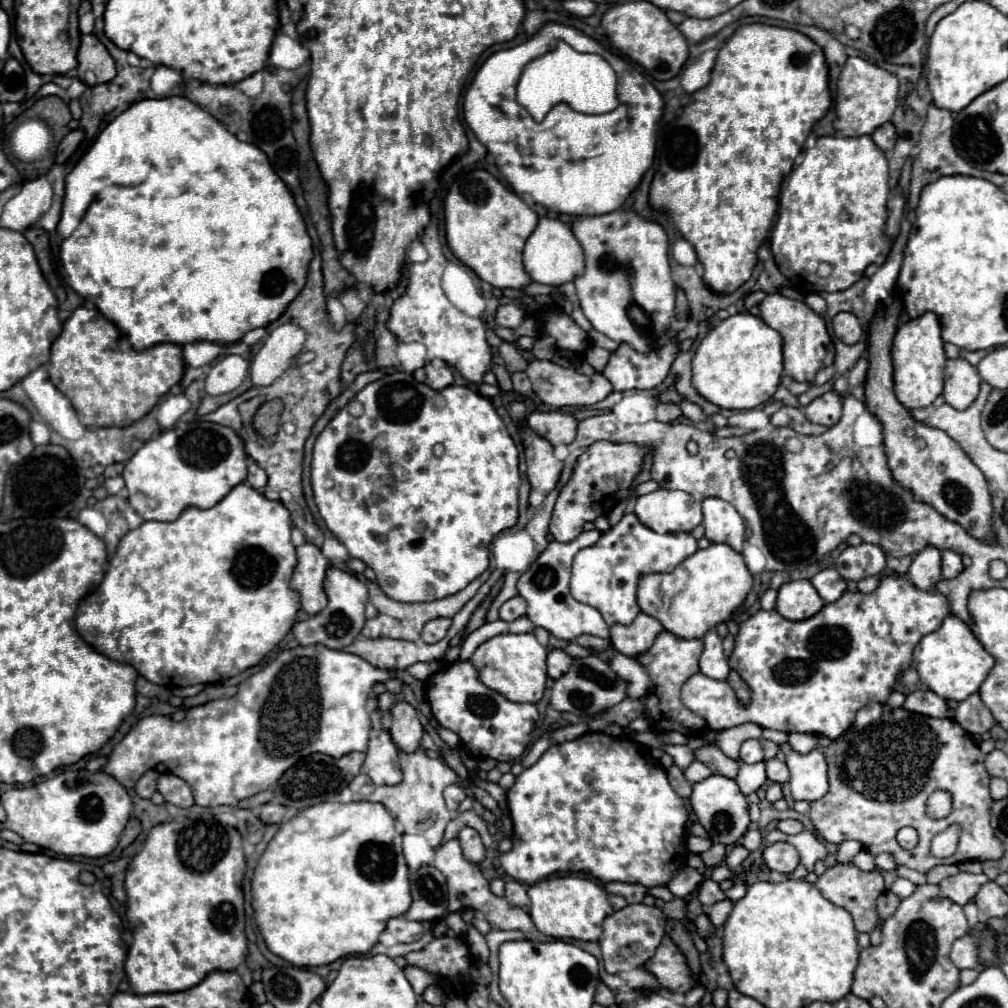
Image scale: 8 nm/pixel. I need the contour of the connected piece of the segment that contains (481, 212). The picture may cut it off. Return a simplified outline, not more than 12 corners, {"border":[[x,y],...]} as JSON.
{"border":[[484,169],[444,199],[448,247],[498,289],[532,283],[538,215]]}

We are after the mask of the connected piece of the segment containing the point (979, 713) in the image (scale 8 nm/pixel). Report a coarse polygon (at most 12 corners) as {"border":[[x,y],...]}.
{"border":[[978,693],[958,705],[954,719],[970,735],[996,725]]}

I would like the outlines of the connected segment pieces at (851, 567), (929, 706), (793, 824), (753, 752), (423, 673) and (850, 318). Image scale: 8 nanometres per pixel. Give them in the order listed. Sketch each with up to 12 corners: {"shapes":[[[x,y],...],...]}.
{"shapes":[[[872,543],[846,547],[836,569],[848,581],[880,575],[886,555]],[[930,689],[906,697],[904,709],[946,717],[948,705]],[[798,819],[778,821],[778,829],[788,835],[798,835],[804,825]],[[748,739],[740,747],[740,761],[758,763],[762,739]],[[442,661],[416,663],[408,673],[416,679],[428,679],[442,669]],[[838,313],[832,319],[834,335],[846,345],[864,339],[854,313]]]}

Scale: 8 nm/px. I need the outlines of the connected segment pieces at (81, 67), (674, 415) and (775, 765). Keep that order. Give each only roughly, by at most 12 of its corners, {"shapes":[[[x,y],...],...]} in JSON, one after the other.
{"shapes":[[[94,33],[82,35],[76,77],[86,85],[116,77],[112,55]],[[674,403],[658,405],[658,421],[676,421],[682,411]],[[780,759],[766,761],[770,781],[788,783],[788,765]]]}

